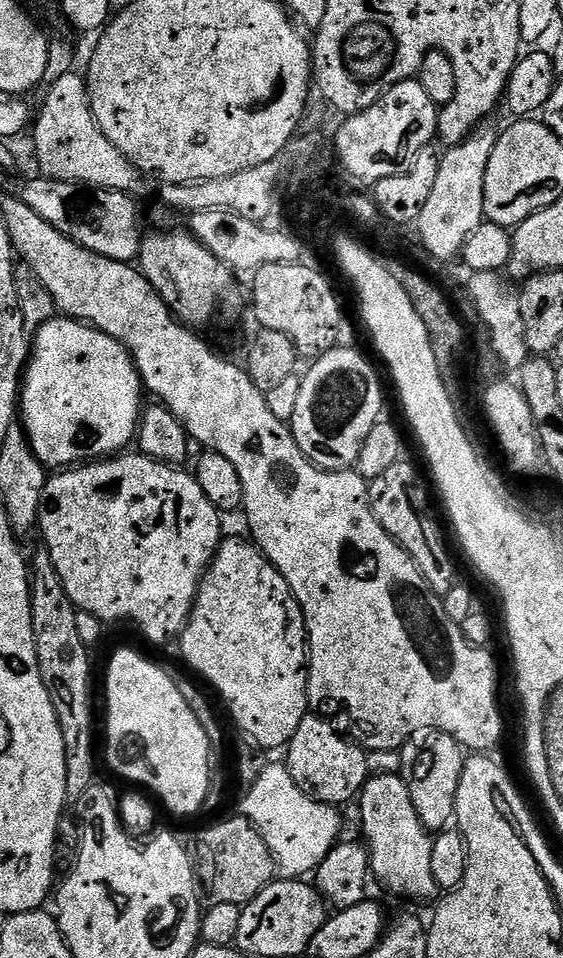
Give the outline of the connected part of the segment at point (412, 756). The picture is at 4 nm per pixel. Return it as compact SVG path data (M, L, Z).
M420 732L409 738L408 743L399 749L399 756L398 772L406 790L410 790L410 802L414 802L414 810L418 810L422 826L432 834L444 831L453 823L456 815L456 795L458 782L462 782L465 749L445 732Z

